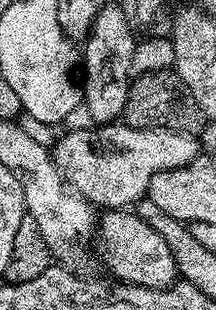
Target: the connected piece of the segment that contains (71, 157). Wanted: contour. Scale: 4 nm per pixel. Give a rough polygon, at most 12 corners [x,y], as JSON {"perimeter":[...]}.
{"perimeter":[[106,123],[54,145],[96,207],[133,206],[162,170],[199,158],[195,134]]}

